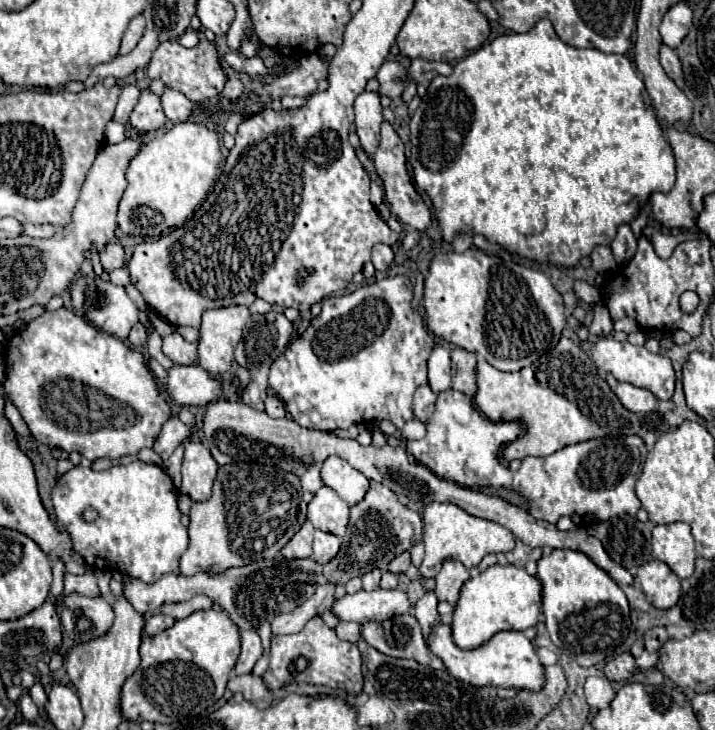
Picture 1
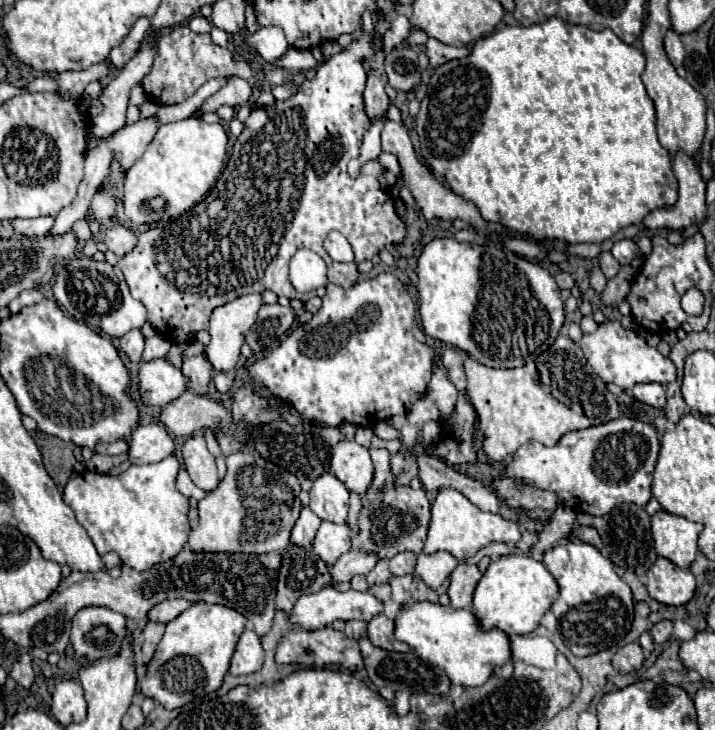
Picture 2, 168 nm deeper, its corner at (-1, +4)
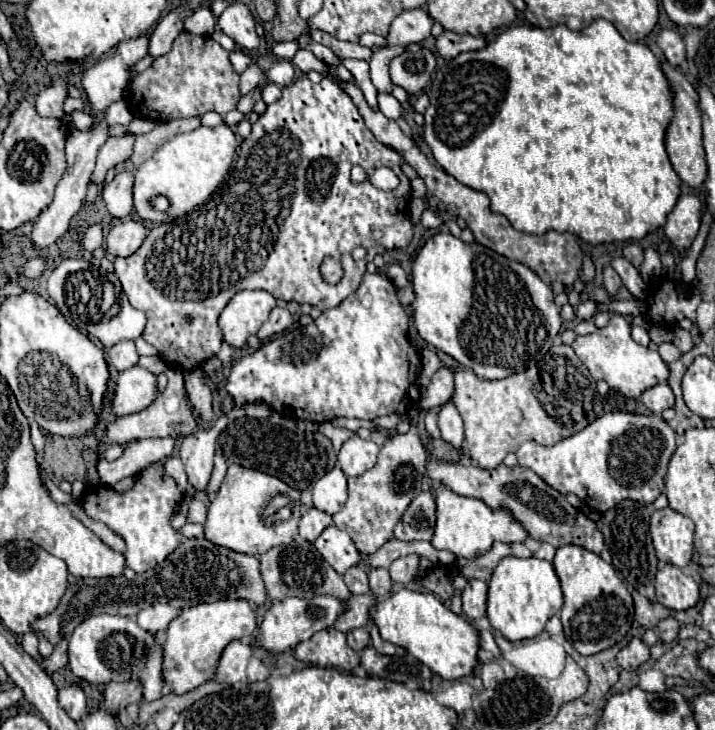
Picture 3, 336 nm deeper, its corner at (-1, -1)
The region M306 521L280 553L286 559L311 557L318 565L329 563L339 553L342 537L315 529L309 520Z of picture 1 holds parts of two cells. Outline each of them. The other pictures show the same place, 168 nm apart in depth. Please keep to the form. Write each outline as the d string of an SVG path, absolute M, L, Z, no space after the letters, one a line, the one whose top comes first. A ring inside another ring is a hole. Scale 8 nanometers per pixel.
M306 520L301 529L287 541L287 544L283 546L283 549L280 550L280 553L286 559L303 559L311 557L312 545L314 539L314 530L313 524Z
M314 530L311 558L318 562L318 565L329 563L337 556L342 544L342 537L335 536L323 530Z

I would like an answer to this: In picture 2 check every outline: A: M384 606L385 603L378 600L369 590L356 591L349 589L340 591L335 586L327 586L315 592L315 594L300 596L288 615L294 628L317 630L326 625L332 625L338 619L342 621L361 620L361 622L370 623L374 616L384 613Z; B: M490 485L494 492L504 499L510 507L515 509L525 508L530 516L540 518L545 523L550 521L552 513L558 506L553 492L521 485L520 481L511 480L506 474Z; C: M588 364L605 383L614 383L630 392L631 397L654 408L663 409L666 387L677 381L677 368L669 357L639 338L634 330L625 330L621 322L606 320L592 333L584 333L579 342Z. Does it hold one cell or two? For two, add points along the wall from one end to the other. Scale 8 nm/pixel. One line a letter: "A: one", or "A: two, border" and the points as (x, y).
A: one
B: one
C: two, border (665, 387), (661, 383), (641, 382), (636, 383), (630, 391)

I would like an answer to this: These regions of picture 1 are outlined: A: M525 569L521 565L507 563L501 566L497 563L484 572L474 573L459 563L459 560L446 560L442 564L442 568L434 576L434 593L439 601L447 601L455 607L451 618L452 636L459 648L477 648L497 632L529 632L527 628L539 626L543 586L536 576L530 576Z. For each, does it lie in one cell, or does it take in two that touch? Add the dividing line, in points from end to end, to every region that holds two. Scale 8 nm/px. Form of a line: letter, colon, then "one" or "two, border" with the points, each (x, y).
A: two, border (474, 573), (460, 588), (459, 597), (454, 606)

